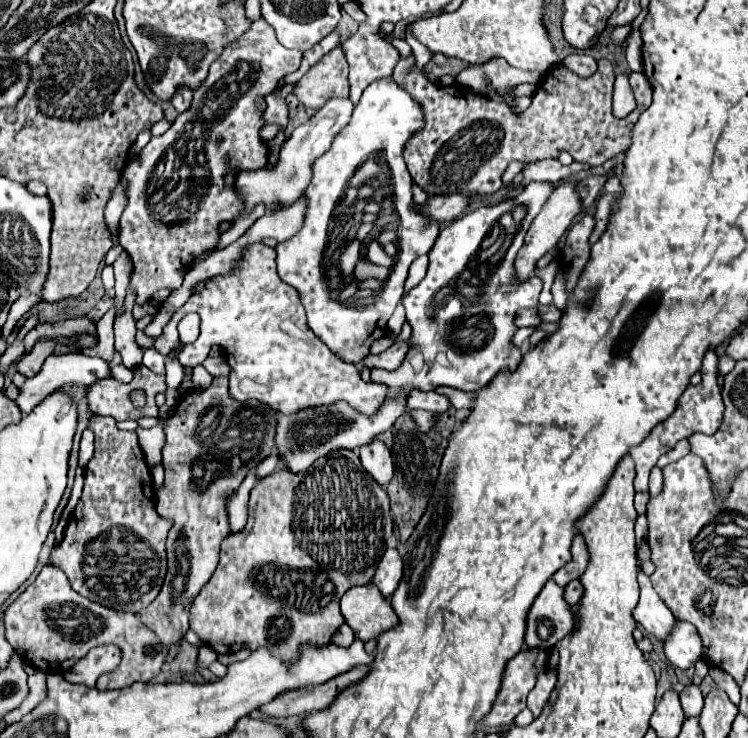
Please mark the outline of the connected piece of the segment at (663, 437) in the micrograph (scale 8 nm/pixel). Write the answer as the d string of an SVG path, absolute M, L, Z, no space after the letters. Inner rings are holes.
M709 350L705 354L705 360L703 360L703 366L701 366L701 374L703 374L703 380L699 386L689 386L681 400L679 400L679 406L677 410L663 422L659 422L651 434L639 444L639 446L633 446L629 450L629 456L635 460L635 468L637 468L637 476L635 476L635 490L637 492L647 492L649 490L649 472L651 468L657 464L659 456L669 452L679 440L695 434L695 432L703 432L703 434L713 434L719 430L721 426L721 418L723 418L723 398L721 398L721 388L717 386L717 356L713 350Z

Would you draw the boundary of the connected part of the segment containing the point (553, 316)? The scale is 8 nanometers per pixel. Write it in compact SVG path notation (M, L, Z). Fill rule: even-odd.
M541 306L539 308L539 316L541 316L541 322L557 322L559 320L559 316L561 316L561 310L557 308L557 306Z

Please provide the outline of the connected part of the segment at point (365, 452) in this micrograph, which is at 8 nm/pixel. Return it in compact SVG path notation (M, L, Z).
M373 440L365 446L361 446L359 454L361 454L363 468L369 470L369 474L373 474L373 478L381 486L387 486L389 480L393 478L393 468L395 468L389 448L381 440Z

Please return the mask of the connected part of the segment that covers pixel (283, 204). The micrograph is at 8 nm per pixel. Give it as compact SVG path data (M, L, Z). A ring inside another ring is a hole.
M349 98L329 100L305 124L301 124L299 128L293 130L293 134L283 142L283 146L279 150L279 158L273 166L267 164L261 170L245 170L245 172L237 174L235 190L237 190L237 194L241 194L241 198L245 202L243 214L249 214L257 204L263 204L267 212L277 212L277 210L285 210L293 202L297 202L305 194L305 190L311 182L315 158L319 158L321 154L325 154L331 148L337 132L341 132L347 126L351 112L353 112L353 104Z

